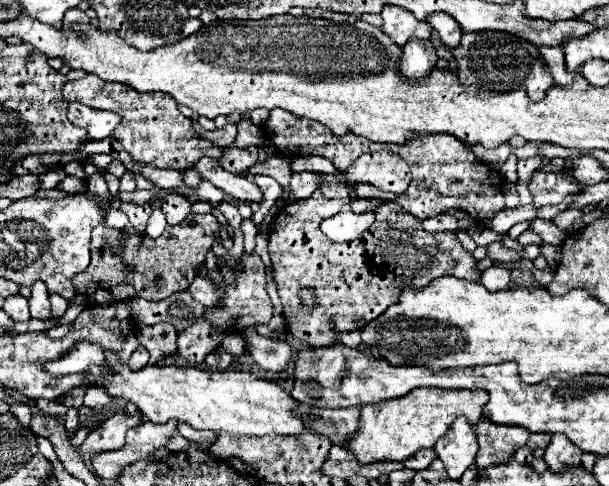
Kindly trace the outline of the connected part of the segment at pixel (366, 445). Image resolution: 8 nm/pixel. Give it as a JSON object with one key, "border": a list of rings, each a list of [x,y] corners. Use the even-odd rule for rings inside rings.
{"border":[[[415,388],[415,392],[399,400],[385,400],[383,404],[367,404],[361,408],[361,424],[357,436],[347,442],[359,464],[379,460],[403,462],[423,448],[433,448],[435,442],[447,432],[455,418],[465,416],[471,426],[483,418],[483,406],[489,394],[483,390],[441,390],[441,388]]]}

